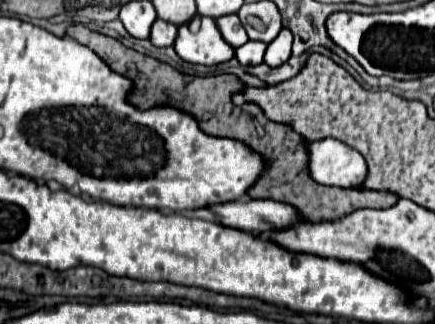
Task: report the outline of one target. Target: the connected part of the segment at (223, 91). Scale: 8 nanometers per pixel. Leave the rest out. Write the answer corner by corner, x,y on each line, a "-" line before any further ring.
82,24
70,26
68,36
76,38
80,44
92,48
114,72
130,78
134,82
134,92
130,96
130,102
140,108
152,108
152,106
176,106
188,114
192,114
200,128
206,134
212,136
224,136
224,138
236,138
248,144
254,152
262,154
268,162
266,172
260,176
260,180
250,188
250,198
270,198
278,202
292,204
300,210
300,214
308,222
328,222
328,220
340,220
348,212
352,214
358,208
388,208
396,204
396,196
388,192
376,192
376,190
340,190
336,186
320,186
318,182
312,182
308,176
308,142
288,124
272,122
260,106
254,106
252,102
246,102
242,106
232,104
232,96
244,90
244,82
234,74
220,74
220,76
186,76
174,70
172,66
158,62
150,56
144,56
136,50
130,50
122,46
118,40
104,36
100,32
92,32

